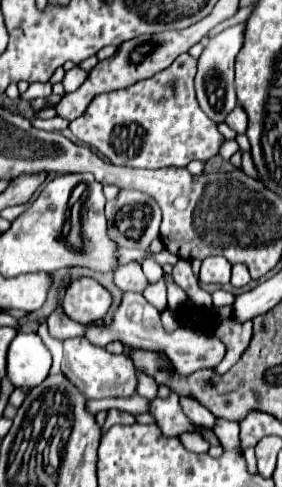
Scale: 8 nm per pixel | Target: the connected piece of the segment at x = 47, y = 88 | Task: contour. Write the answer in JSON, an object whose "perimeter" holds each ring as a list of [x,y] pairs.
{"perimeter":[[[35,82],[30,84],[27,91],[21,94],[20,99],[31,102],[37,98],[48,98],[52,94],[52,84],[50,82]]]}

